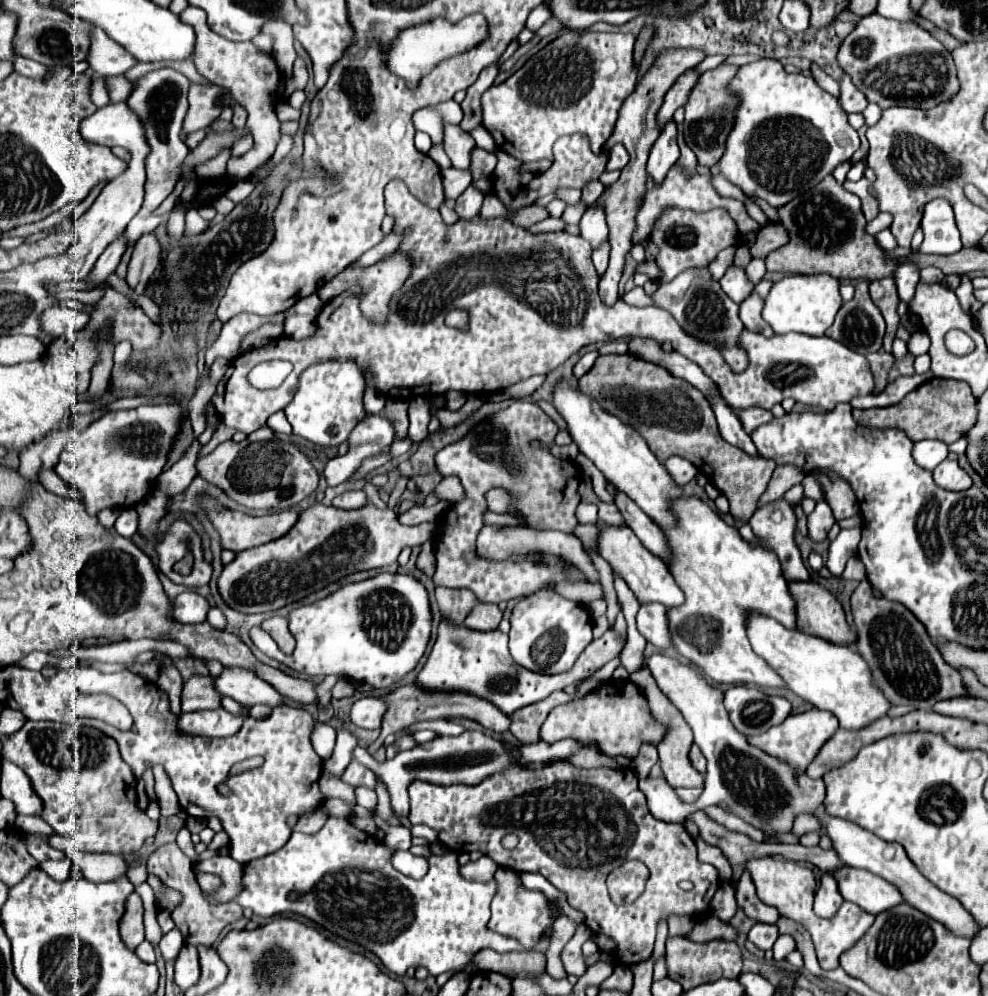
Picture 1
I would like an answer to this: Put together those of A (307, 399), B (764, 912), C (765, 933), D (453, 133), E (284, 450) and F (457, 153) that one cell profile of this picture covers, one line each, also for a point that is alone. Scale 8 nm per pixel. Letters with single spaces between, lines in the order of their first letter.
A
B
C
D F
E

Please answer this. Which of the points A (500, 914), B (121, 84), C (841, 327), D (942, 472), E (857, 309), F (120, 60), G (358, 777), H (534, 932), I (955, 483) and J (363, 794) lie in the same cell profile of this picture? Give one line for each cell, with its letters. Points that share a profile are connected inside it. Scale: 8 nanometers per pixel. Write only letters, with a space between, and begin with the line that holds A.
A H
B
C E
D I
F
G
J

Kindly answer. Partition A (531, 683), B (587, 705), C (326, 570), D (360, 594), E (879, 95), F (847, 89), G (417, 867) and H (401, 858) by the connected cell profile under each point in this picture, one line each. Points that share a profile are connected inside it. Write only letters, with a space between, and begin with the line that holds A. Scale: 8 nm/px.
A
B
C
D
E
F
G H

